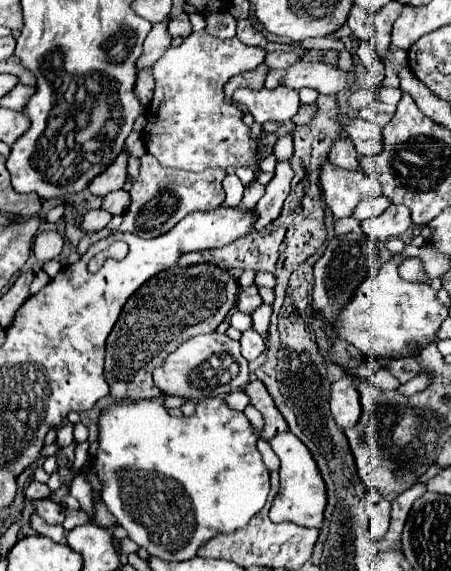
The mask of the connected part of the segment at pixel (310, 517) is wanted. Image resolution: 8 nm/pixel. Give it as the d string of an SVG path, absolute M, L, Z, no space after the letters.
M287 431L283 435L275 435L273 439L269 439L269 445L277 453L277 457L281 459L281 469L279 469L281 487L279 487L279 493L273 501L273 507L269 511L269 519L273 523L291 521L295 525L321 529L323 519L325 519L325 505L327 505L325 491L327 491L327 487L325 487L325 481L321 477L321 471L313 459L311 451L291 431Z

